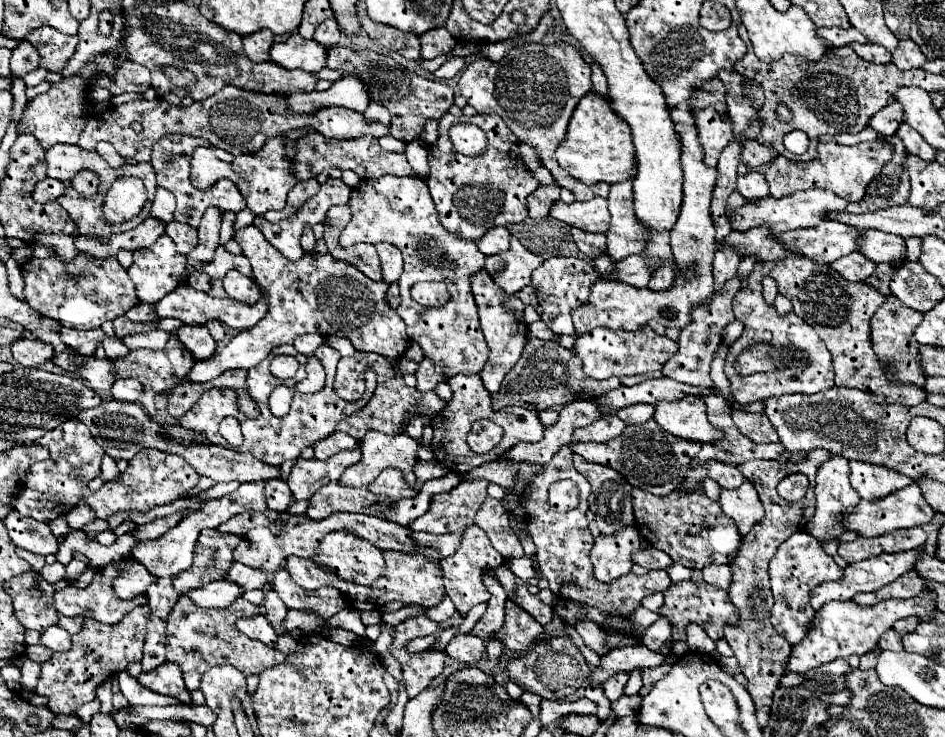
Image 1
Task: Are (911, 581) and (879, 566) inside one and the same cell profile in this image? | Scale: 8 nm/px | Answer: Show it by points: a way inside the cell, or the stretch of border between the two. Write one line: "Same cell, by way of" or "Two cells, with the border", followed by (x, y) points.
Two cells, with the border (852, 600), (856, 594), (877, 591), (877, 589), (893, 583), (895, 579), (901, 578), (901, 575), (915, 568)

